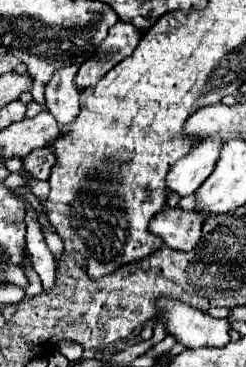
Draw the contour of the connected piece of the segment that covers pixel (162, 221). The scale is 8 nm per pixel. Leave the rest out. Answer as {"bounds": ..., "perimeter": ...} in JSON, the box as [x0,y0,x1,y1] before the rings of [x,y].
{"bounds":[151,207,203,251],"perimeter":[[[165,207],[151,219],[151,231],[159,235],[165,245],[179,251],[191,251],[201,237],[203,215],[195,209],[185,211],[181,207]]]}

